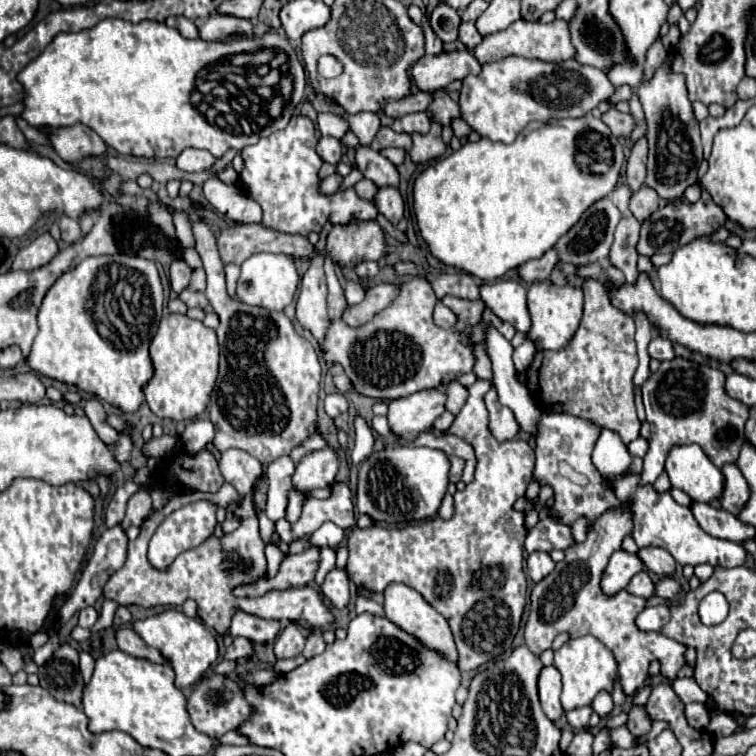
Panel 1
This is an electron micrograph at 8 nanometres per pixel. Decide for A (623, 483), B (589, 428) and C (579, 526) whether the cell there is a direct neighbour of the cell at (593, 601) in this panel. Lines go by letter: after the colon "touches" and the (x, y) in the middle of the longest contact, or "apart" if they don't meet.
A: touches (631, 516)
B: touches (602, 514)
C: touches (584, 539)

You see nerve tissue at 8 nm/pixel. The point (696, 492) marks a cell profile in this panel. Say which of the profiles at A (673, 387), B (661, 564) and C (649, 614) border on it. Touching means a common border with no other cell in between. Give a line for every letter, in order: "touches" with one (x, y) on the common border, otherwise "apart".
A: touches (691, 443)
B: apart
C: apart

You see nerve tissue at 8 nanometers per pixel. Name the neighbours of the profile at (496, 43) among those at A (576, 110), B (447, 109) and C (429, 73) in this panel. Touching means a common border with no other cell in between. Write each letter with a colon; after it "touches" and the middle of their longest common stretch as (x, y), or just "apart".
A: touches (528, 58)
B: apart
C: touches (476, 58)

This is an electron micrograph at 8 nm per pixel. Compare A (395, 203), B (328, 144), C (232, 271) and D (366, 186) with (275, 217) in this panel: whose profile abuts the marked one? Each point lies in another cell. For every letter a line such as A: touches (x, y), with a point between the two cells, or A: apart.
A: touches (375, 207)
B: touches (316, 152)
C: apart
D: touches (360, 196)

